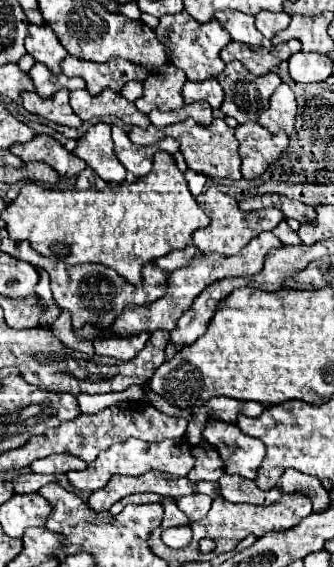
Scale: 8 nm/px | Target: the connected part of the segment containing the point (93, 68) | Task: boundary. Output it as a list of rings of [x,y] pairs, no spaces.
[[[67,55],[61,67],[67,77],[83,77],[87,81],[87,91],[91,95],[97,95],[103,89],[121,91],[127,81],[131,79],[143,81],[147,77],[147,69],[139,69],[139,65],[133,65],[131,61],[95,63]]]

